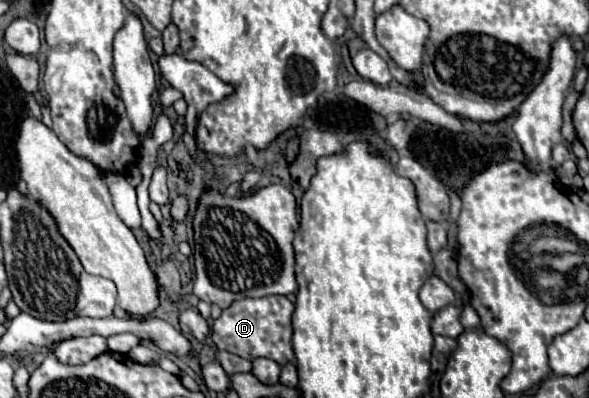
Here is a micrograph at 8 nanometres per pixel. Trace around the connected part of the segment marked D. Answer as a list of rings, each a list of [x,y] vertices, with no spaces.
[[[270,295],[262,299],[242,299],[232,303],[212,325],[212,341],[220,351],[234,353],[248,361],[258,357],[274,359],[280,365],[294,363],[292,349],[292,315],[294,305],[282,295]]]

